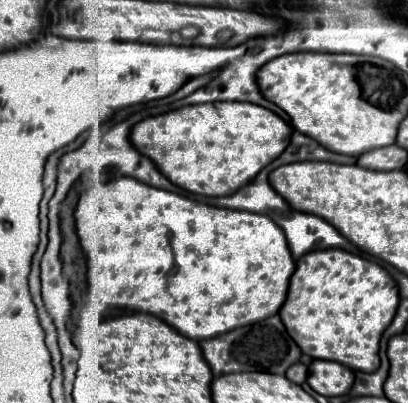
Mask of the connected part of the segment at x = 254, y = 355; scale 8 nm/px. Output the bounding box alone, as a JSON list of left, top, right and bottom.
[198,316,300,378]

